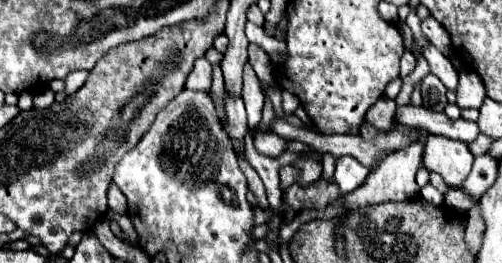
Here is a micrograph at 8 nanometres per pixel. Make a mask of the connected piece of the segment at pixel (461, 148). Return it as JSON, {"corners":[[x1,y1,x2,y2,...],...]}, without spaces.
{"corners":[[430,135,424,149,424,167,436,171,450,187,460,187,470,175,474,155,468,143,454,141,444,135]]}

